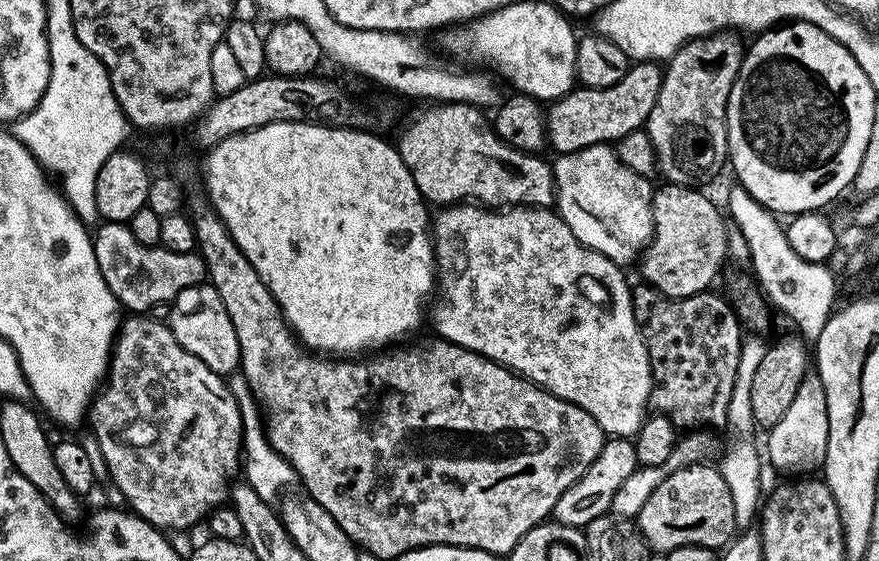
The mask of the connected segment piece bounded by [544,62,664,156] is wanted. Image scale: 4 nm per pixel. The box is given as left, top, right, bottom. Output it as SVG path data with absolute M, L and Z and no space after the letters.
M636 62L631 65L614 86L586 88L577 86L562 98L547 105L544 125L548 131L549 149L565 156L574 150L586 150L595 144L611 145L626 138L634 130L644 128L654 102L658 102L658 90L664 77L661 65L656 62Z

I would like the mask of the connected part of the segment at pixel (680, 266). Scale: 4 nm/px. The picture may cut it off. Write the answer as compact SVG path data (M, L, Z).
M667 182L661 183L661 188L657 187L652 194L652 239L648 242L648 247L642 253L642 259L639 261L640 272L642 275L643 283L648 284L651 288L657 288L660 293L670 298L686 298L693 296L699 292L707 292L713 287L712 283L716 280L716 275L720 272L720 267L723 266L724 260L728 256L727 246L727 223L726 216L721 209L716 208L713 202L701 192L701 189L696 186L685 186L683 184L669 184Z

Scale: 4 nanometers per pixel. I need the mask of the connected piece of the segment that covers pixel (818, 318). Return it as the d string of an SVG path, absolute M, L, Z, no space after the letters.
M736 184L726 207L729 219L742 232L750 250L749 263L756 276L755 283L764 298L796 324L805 343L814 344L821 337L822 329L832 315L836 302L835 276L827 265L806 262L790 249L785 227L768 209L761 206L750 193Z

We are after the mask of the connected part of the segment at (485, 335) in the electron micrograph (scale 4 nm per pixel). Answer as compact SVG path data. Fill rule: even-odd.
M461 202L441 207L437 212L440 213L437 216L435 213L434 216L436 239L434 251L438 265L438 292L444 295L444 300L438 301L436 309L432 312L432 324L436 327L435 335L439 339L449 340L452 344L490 358L503 368L508 368L524 377L525 380L530 380L538 387L545 388L550 394L571 404L577 404L579 408L590 414L590 418L594 418L594 422L598 422L600 429L609 437L635 437L636 432L644 425L646 413L650 408L648 396L652 393L652 371L648 361L648 351L644 340L640 337L640 328L634 318L630 284L624 281L624 276L620 273L623 272L621 265L585 246L572 233L570 226L566 226L559 211L553 210L551 207L504 206L497 210L492 206L481 207L475 202Z

